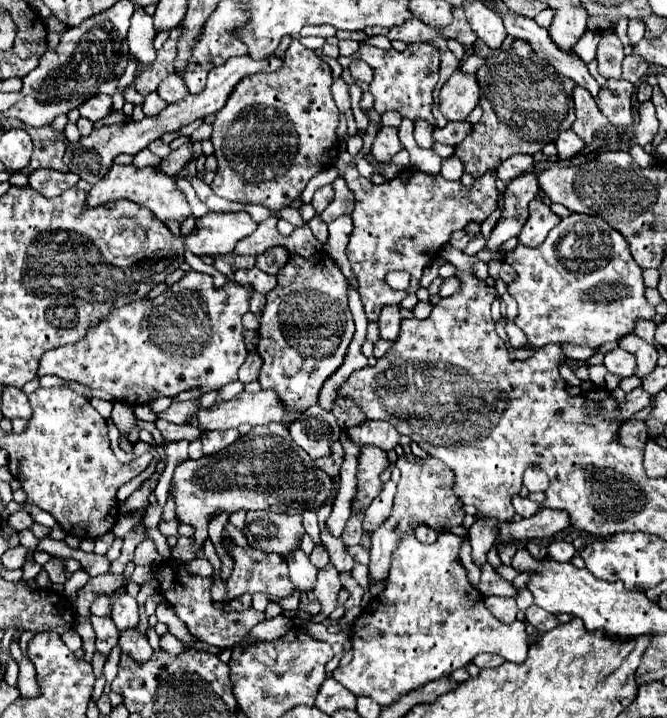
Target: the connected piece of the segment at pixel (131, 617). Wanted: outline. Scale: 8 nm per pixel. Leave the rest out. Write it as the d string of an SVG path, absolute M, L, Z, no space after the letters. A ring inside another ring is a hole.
M122 594L116 604L112 606L112 620L116 624L116 628L120 632L128 630L128 628L136 628L138 626L138 604L132 596Z

